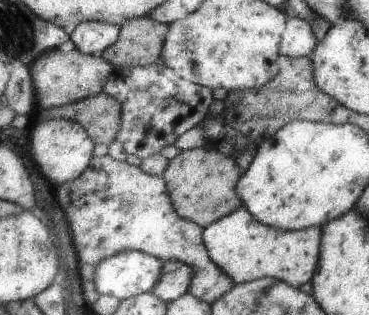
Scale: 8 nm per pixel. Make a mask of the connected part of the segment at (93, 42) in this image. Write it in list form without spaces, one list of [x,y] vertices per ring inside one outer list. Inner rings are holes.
[[[83,21],[70,34],[75,48],[88,55],[103,56],[112,44],[119,40],[122,25],[103,21]]]

